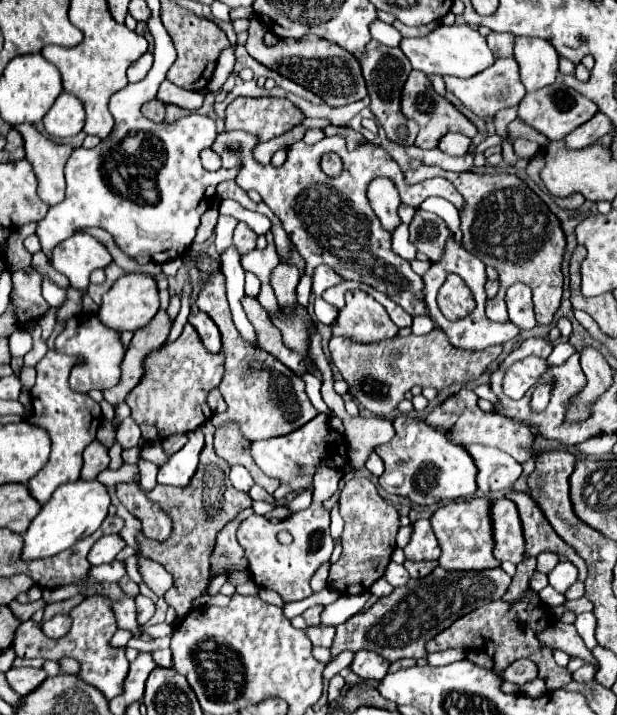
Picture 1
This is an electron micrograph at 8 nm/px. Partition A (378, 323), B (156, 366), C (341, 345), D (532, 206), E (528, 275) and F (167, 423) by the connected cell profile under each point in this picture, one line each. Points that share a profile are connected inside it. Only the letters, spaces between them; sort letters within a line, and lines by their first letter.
A
B F
C
D E

